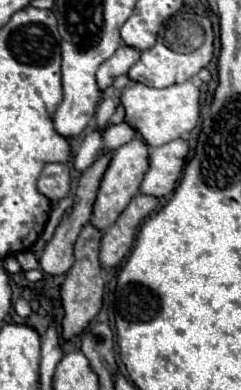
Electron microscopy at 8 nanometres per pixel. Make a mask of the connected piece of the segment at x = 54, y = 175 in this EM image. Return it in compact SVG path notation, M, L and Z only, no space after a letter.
M47 163L41 171L37 189L41 195L45 195L51 201L63 199L71 189L69 167L65 163Z

